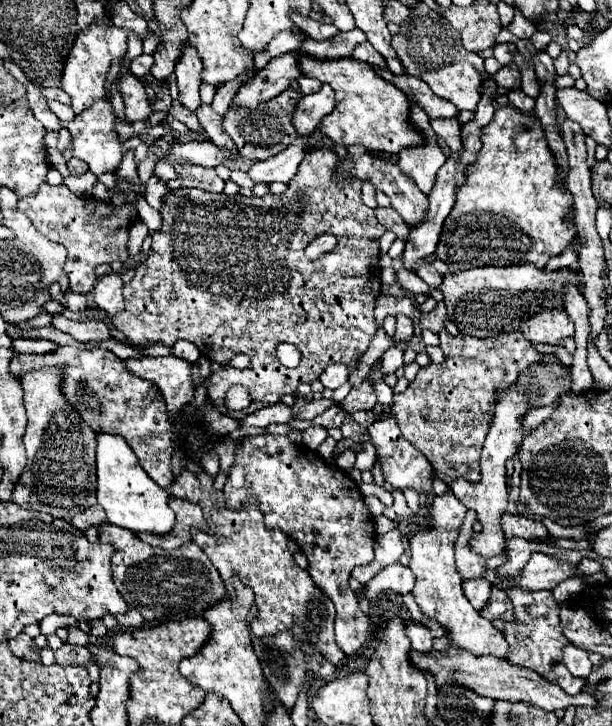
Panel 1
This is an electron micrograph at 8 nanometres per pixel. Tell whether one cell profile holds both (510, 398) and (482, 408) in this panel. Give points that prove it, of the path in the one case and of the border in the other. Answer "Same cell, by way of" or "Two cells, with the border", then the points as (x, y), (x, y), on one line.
Two cells, with the border (486, 436), (486, 432), (489, 432), (490, 418), (493, 416), (498, 392), (510, 387), (517, 380), (520, 373)

